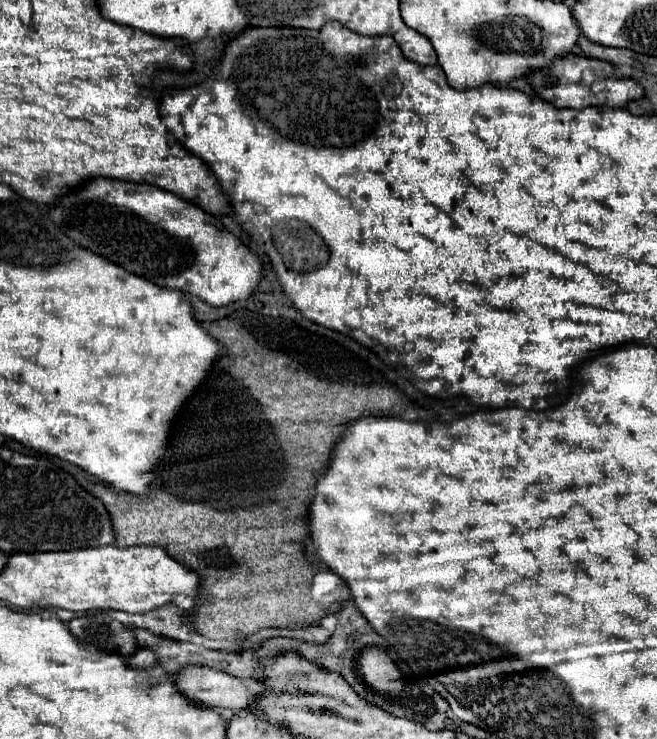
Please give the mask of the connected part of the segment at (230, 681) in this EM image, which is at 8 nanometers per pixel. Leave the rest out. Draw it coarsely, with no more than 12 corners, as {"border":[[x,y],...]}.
{"border":[[184,668],[184,696],[214,710],[246,710],[260,694],[240,678]]}

